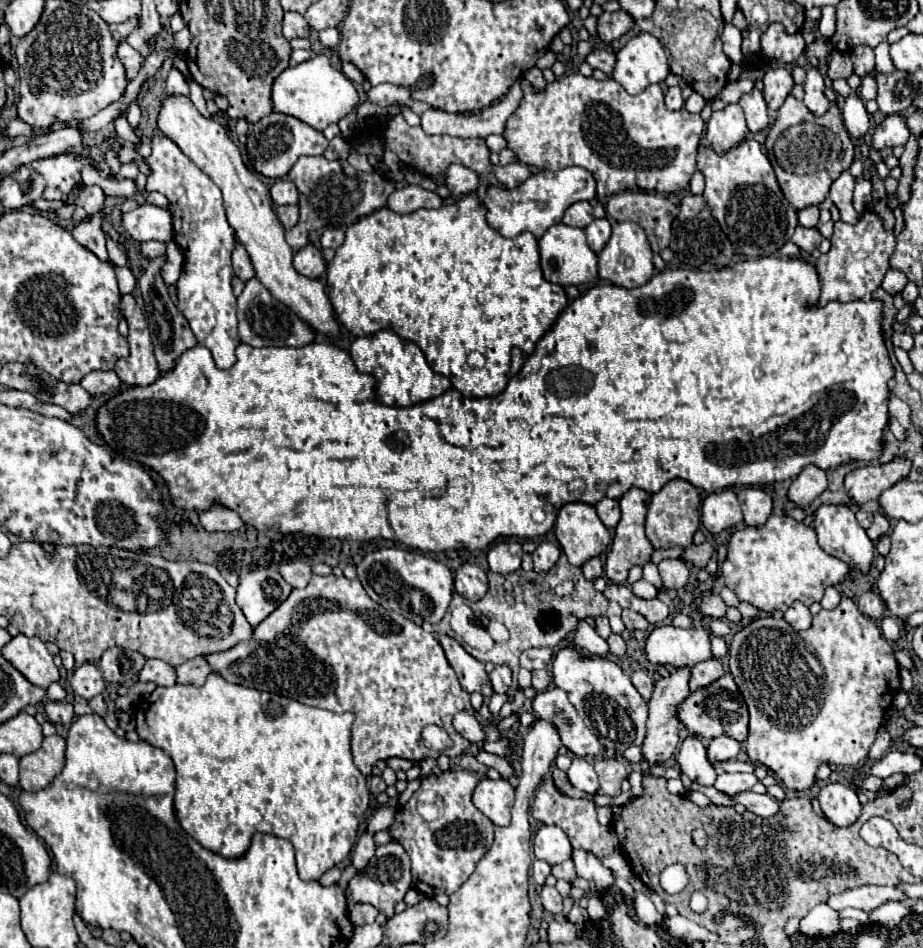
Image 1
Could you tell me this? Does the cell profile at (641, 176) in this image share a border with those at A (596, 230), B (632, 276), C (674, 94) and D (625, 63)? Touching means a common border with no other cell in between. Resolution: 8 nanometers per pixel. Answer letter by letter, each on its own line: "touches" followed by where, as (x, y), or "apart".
A: apart
B: apart
C: touches (666, 105)
D: touches (629, 92)

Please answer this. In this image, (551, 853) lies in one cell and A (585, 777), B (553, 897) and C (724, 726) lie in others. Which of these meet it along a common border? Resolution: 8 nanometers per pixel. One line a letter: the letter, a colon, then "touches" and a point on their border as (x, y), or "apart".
A: apart
B: apart
C: apart

